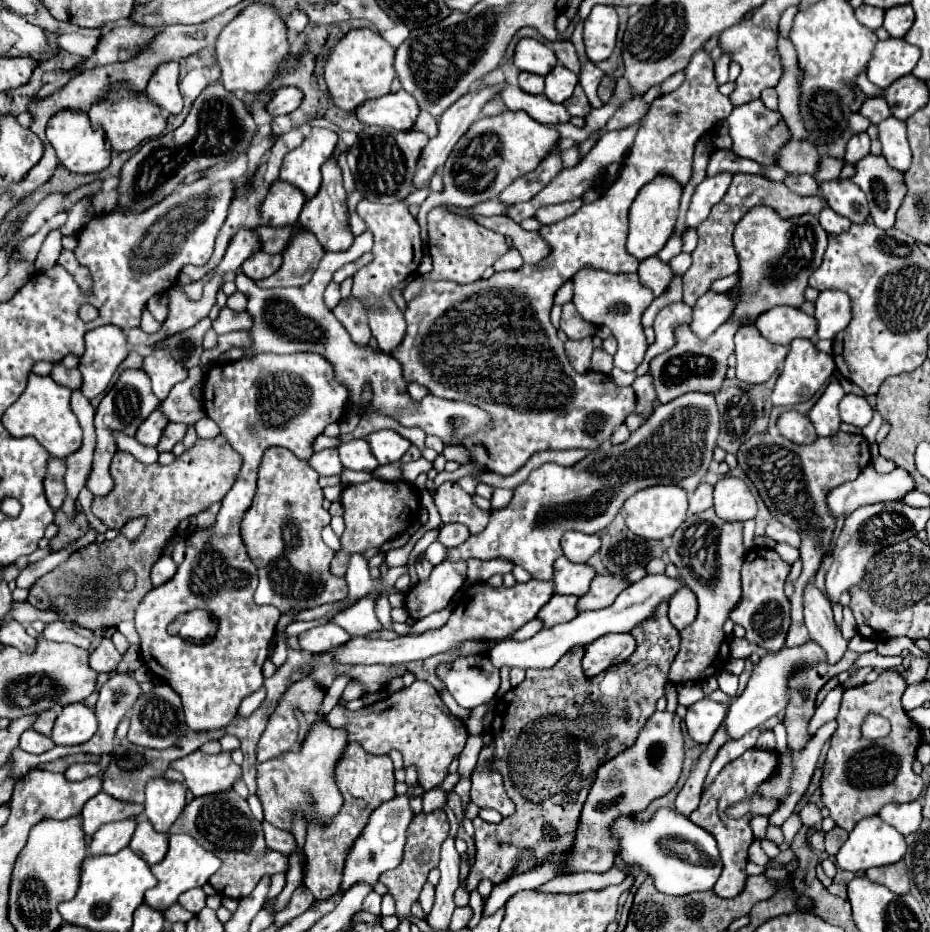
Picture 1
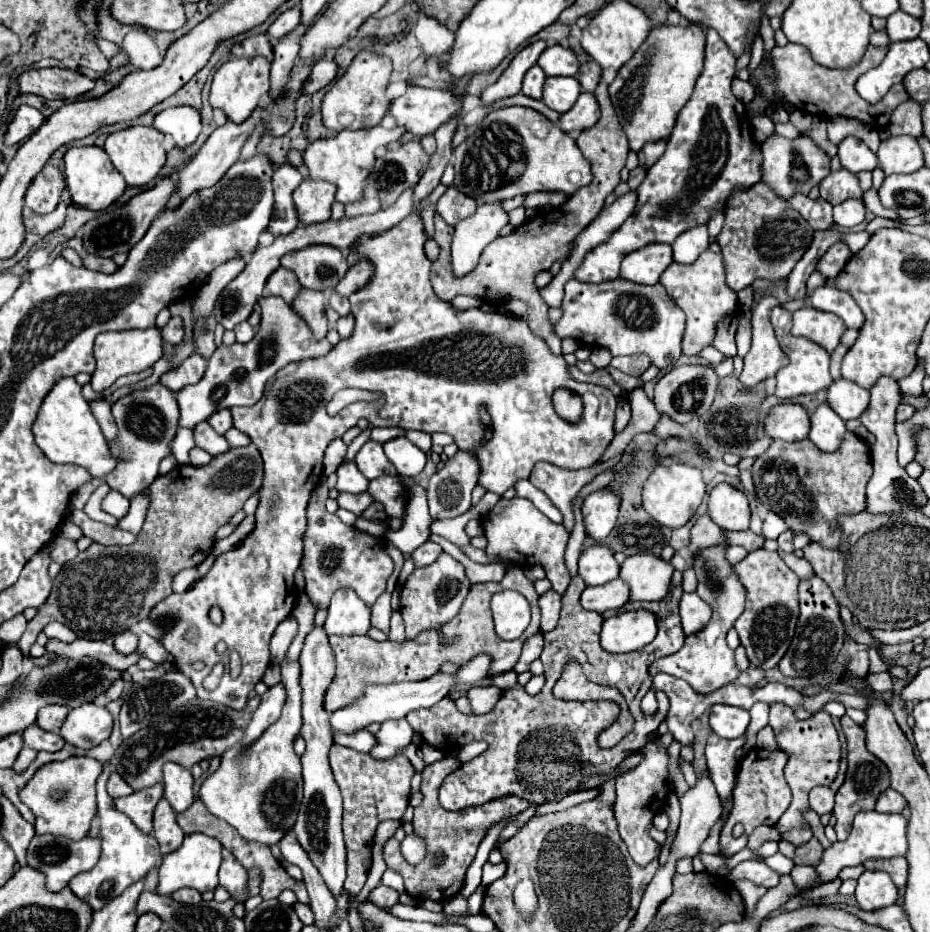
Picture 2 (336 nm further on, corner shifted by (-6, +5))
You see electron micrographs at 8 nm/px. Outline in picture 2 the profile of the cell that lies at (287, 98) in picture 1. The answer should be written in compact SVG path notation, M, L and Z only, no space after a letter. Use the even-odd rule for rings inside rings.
M330 53L314 65L314 73L310 75L310 81L306 81L304 93L310 95L324 89L328 83L336 79L336 73L338 73L338 63L334 61L334 53Z

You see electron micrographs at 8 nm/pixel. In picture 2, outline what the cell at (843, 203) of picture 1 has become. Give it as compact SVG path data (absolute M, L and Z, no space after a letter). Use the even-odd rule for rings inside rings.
M846 169L830 173L820 183L820 197L830 205L838 205L850 197L862 197L858 177Z

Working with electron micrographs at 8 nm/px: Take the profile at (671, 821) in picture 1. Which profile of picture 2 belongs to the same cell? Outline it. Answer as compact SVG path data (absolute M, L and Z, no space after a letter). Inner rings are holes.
M742 861L738 863L730 875L728 875L730 881L738 881L738 879L750 879L758 885L764 885L764 887L774 887L778 885L780 881L780 873L770 869L764 861Z

